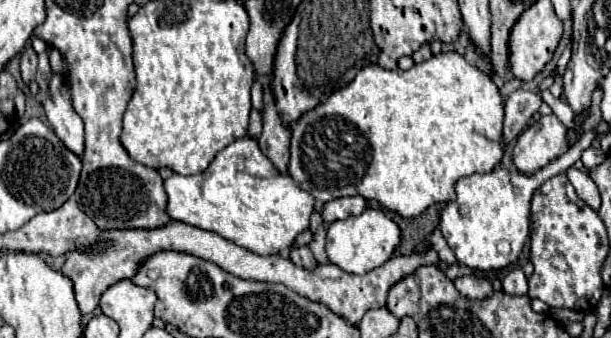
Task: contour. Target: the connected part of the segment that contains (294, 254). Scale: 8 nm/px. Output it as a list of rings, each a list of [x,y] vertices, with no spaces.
[[[302,246],[302,248],[292,248],[290,250],[290,260],[300,266],[300,268],[306,268],[306,270],[314,270],[318,266],[314,254],[310,252],[308,246]]]

